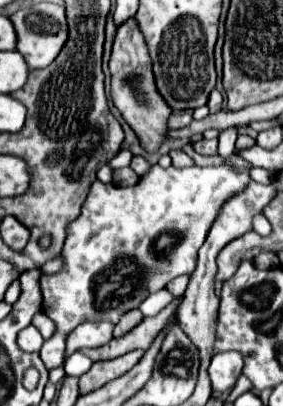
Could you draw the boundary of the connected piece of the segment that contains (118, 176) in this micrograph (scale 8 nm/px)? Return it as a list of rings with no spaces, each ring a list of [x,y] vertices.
[[[124,167],[124,169],[116,169],[112,173],[112,183],[114,185],[122,185],[122,187],[130,187],[130,185],[136,185],[138,181],[138,175],[130,169],[130,167]]]

